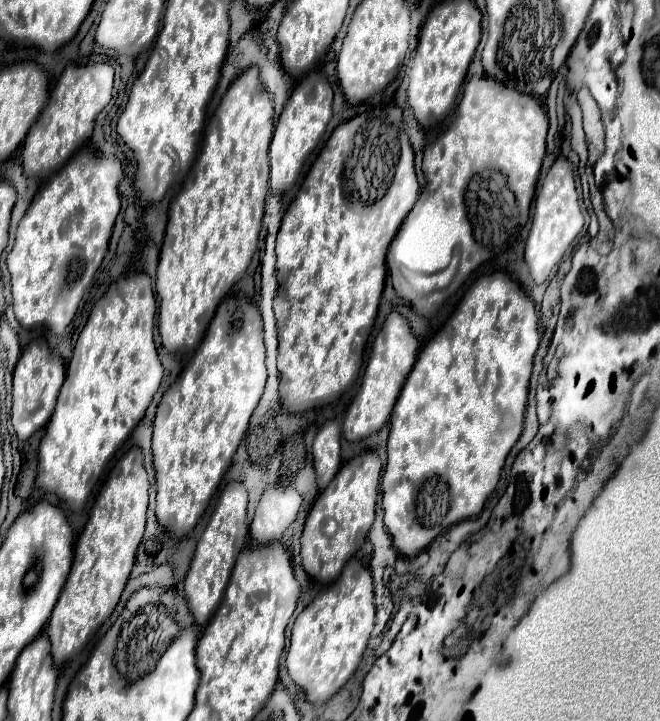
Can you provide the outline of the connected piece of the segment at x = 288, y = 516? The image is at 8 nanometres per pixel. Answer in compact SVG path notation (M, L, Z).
M265 487L251 521L251 537L261 545L281 539L283 531L295 521L299 507L301 495L297 489Z

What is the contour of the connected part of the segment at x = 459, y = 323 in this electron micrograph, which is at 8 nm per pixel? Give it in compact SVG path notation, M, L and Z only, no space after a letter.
M497 271L493 275L479 277L469 287L455 313L422 347L391 413L387 467L381 479L385 527L393 537L393 547L401 555L417 555L439 535L437 527L425 529L417 523L415 479L423 479L423 475L439 475L447 483L451 507L443 519L443 525L439 525L441 529L471 519L483 509L487 497L497 487L507 453L521 435L533 357L539 341L539 317L531 297L509 273Z

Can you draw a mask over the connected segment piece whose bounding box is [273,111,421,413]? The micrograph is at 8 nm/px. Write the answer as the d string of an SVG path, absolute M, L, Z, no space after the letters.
M393 111L393 131L395 131L393 135L401 137L401 145L393 145L393 161L389 161L389 169L377 169L373 175L373 185L357 189L357 195L381 195L381 197L377 197L375 201L363 201L361 197L355 197L353 193L347 191L347 187L343 185L345 163L353 153L353 137L363 127L363 123L365 115L357 115L341 123L331 133L325 147L311 165L303 185L299 187L293 203L285 211L276 239L277 279L283 287L279 295L275 296L273 303L279 331L279 357L277 357L277 369L281 373L279 397L281 405L291 413L307 411L323 401L335 401L359 375L363 345L375 321L379 299L383 293L387 273L385 271L387 247L393 241L399 225L419 199L421 187L413 169L413 149L403 129L403 121L395 117L395 111Z

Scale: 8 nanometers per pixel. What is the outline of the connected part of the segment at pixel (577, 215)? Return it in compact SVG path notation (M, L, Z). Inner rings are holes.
M559 157L551 165L551 169L537 193L531 231L529 231L529 237L525 243L525 263L527 263L531 279L535 283L543 283L553 273L553 269L559 265L561 257L565 255L565 251L569 249L569 245L573 243L573 239L579 235L581 229L583 229L583 215L581 215L579 201L577 201L573 167L565 157Z

